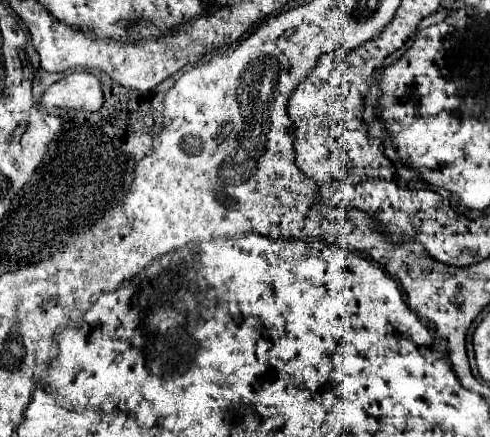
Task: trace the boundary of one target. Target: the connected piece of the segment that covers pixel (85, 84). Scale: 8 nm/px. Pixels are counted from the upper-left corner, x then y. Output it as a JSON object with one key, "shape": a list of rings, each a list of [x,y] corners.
{"shape":[[[75,71],[61,81],[53,83],[41,97],[41,105],[61,109],[85,109],[99,111],[103,105],[101,81],[87,71]]]}

